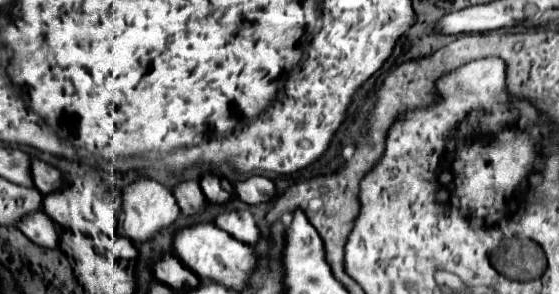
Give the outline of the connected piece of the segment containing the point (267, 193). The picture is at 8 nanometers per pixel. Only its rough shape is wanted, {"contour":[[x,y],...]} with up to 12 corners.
{"contour":[[251,176],[235,184],[237,196],[251,206],[275,198],[273,180]]}

